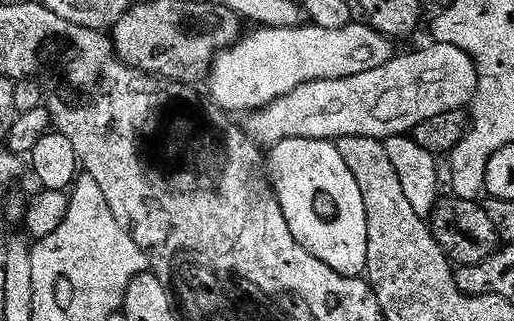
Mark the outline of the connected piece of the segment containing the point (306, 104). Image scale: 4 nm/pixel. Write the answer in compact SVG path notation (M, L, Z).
M430 43L427 49L415 53L399 52L388 63L372 67L368 71L351 73L347 77L320 77L296 87L288 95L277 97L271 105L263 105L253 114L252 133L259 142L273 147L284 139L316 139L334 141L340 137L377 137L387 139L392 136L409 134L417 125L428 119L436 119L444 111L463 109L474 100L478 91L478 67L459 45Z

